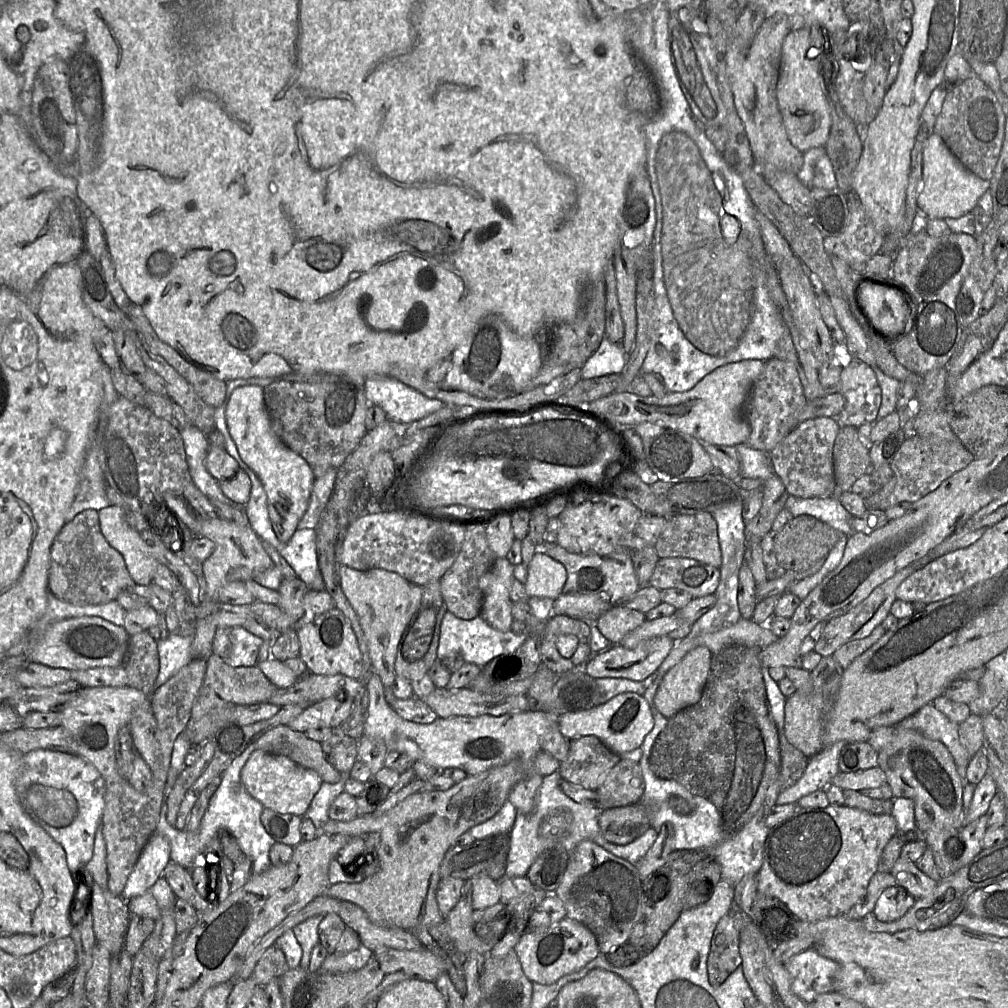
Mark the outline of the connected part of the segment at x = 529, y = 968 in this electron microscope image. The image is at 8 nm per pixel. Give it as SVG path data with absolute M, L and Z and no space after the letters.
M568 918L543 932L525 932L514 951L526 977L543 985L581 969L600 954L595 935L580 922Z

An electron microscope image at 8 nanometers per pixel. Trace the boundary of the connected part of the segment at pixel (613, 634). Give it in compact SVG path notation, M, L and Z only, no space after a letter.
M614 606L596 620L596 626L612 645L617 645L646 620L645 614L640 611Z

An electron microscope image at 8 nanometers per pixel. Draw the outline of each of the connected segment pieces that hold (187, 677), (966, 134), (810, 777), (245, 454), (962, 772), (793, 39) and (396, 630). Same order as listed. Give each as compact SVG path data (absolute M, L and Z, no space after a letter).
M191 660L150 695L151 707L156 720L157 740L161 757L163 757L163 772L168 772L170 767L173 745L177 736L185 730L191 719L192 705L203 682L206 669L207 660Z
M972 77L948 92L933 132L942 137L967 170L990 181L1001 154L1005 124L1006 116L994 92L979 77Z
M844 741L835 742L824 746L819 753L810 757L802 777L793 786L779 792L776 805L797 803L814 791L826 789L833 777L840 772L839 756L847 744Z
M257 385L236 388L226 407L226 422L242 460L263 484L269 518L277 538L287 543L307 510L315 477L306 460L286 447L272 430L263 392Z
M971 713L959 726L959 740L963 746L954 763L960 777L965 780L968 764L974 754L983 748L982 716Z
M811 27L791 31L785 37L782 50L776 98L787 136L801 153L824 147L831 127L830 106L820 71L817 50L811 44Z
M342 565L339 567L339 576L341 589L357 614L365 635L373 671L381 678L384 688L392 688L396 677L394 664L397 647L407 624L420 606L422 587L408 582L397 573L377 568L362 571Z

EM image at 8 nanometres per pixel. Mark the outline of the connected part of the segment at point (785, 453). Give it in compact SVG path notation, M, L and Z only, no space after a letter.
M816 417L808 419L795 427L769 453L774 474L783 481L788 493L796 498L830 498L836 497L839 490L834 476L834 444L841 425L833 417Z

